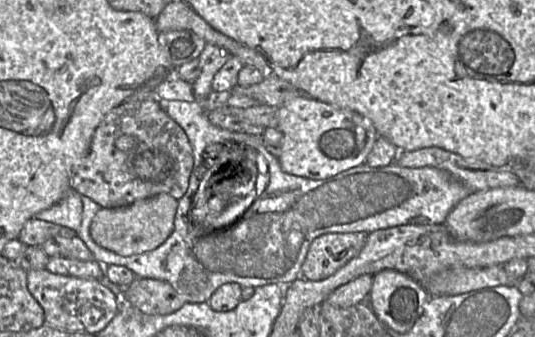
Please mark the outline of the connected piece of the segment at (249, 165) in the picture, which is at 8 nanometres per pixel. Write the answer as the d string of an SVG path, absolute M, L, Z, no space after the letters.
M238 144L224 148L218 157L221 164L209 169L200 180L190 216L204 230L215 230L232 223L255 199L254 181L257 176L256 154Z

